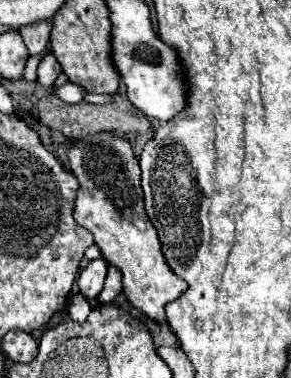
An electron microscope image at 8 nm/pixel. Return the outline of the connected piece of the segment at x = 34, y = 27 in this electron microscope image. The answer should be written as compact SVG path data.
M39 20L39 22L33 22L33 24L19 28L19 34L21 34L25 46L29 48L31 56L39 56L47 48L49 32L51 32L49 20Z

